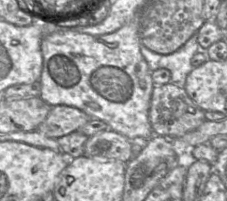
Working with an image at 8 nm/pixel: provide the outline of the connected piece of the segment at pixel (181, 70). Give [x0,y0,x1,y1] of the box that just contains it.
[140,32,200,88]

